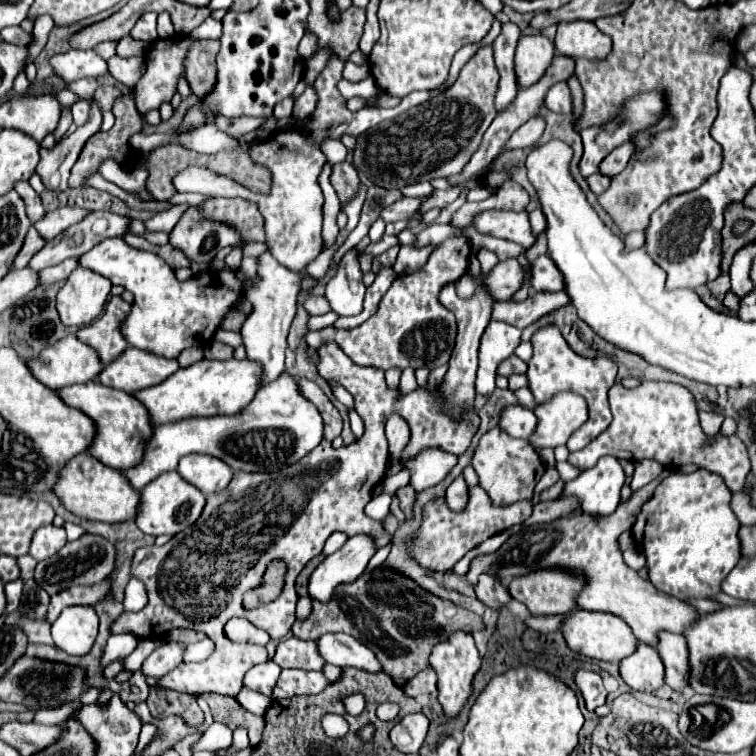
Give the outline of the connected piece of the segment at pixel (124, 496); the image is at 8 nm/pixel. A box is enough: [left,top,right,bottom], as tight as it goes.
[52,452,140,524]

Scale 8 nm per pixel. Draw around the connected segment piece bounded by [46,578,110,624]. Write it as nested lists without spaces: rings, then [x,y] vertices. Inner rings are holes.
[[[104,578],[98,584],[92,584],[92,586],[72,586],[72,588],[64,590],[64,592],[52,596],[48,612],[46,612],[46,622],[52,624],[60,616],[60,612],[64,608],[68,608],[68,606],[94,606],[96,602],[104,600],[108,590],[110,590],[110,578]]]

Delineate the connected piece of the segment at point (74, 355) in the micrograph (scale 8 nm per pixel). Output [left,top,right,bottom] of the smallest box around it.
[26,334,102,390]

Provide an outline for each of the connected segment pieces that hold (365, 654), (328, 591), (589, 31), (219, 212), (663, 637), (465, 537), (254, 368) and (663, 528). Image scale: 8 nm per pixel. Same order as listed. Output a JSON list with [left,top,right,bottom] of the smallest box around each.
[[318,634,382,672],[308,534,376,602],[556,20,612,58],[204,198,266,254],[656,632,688,692],[414,485,532,572],[132,358,260,426],[632,468,740,598]]

